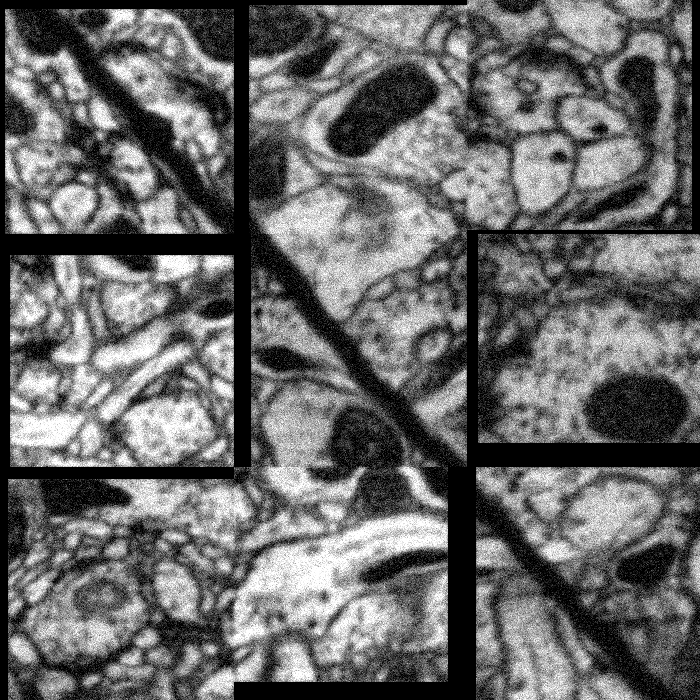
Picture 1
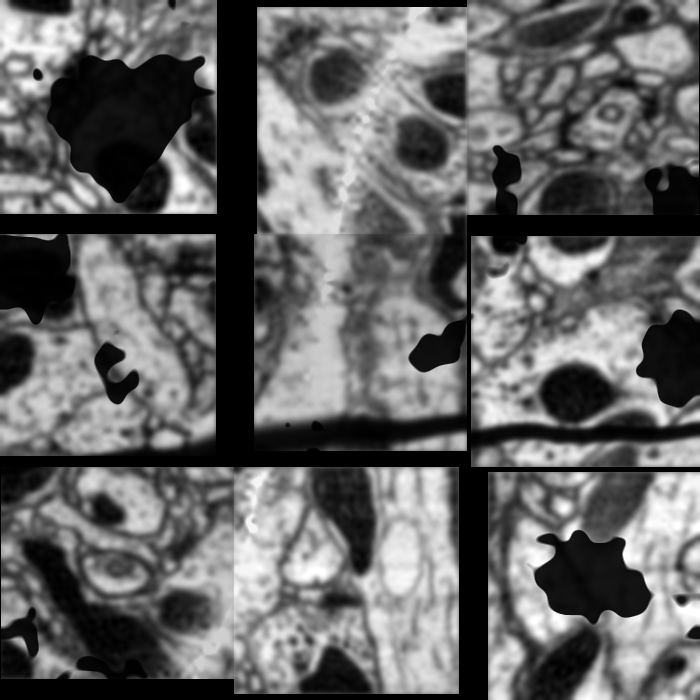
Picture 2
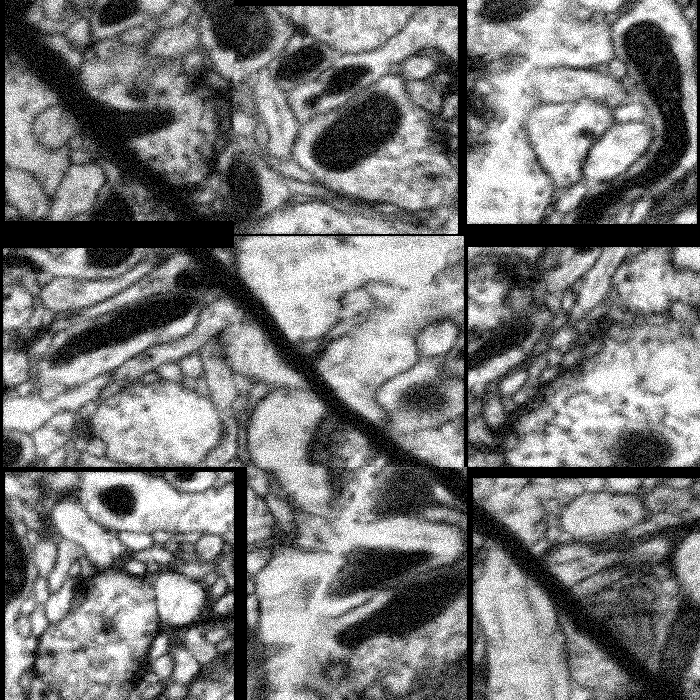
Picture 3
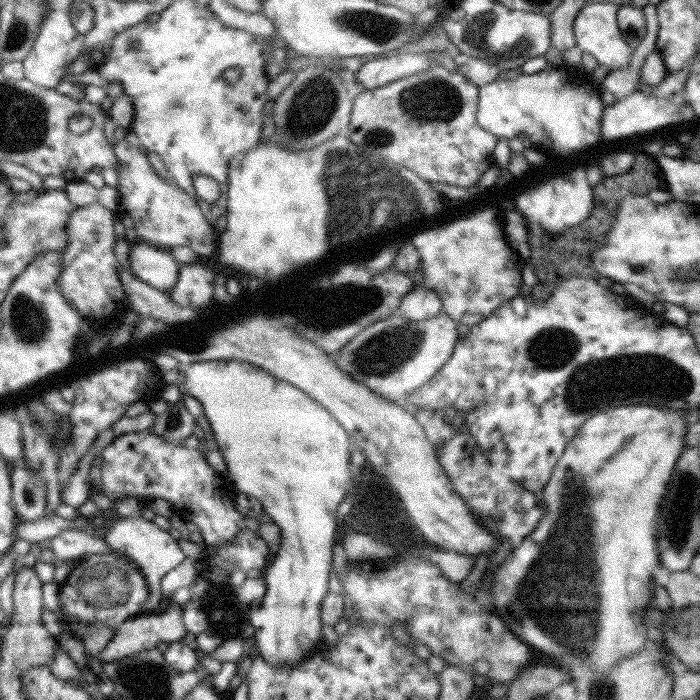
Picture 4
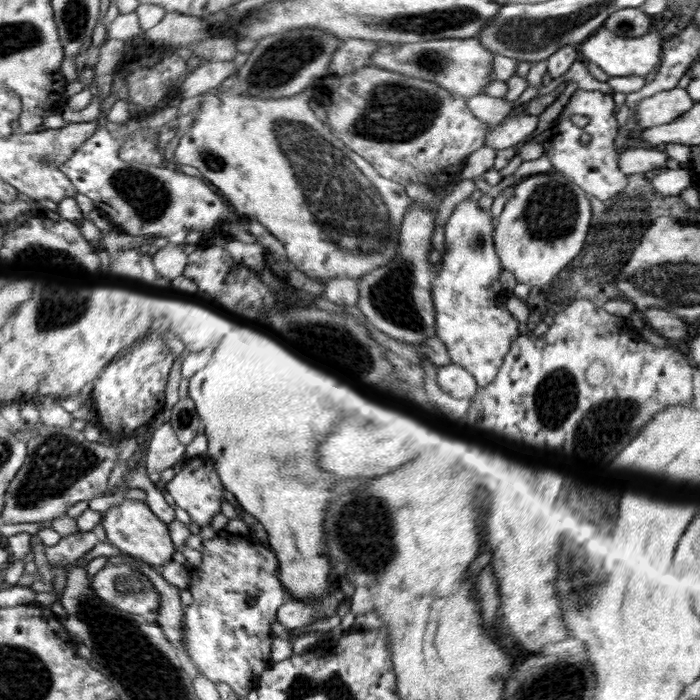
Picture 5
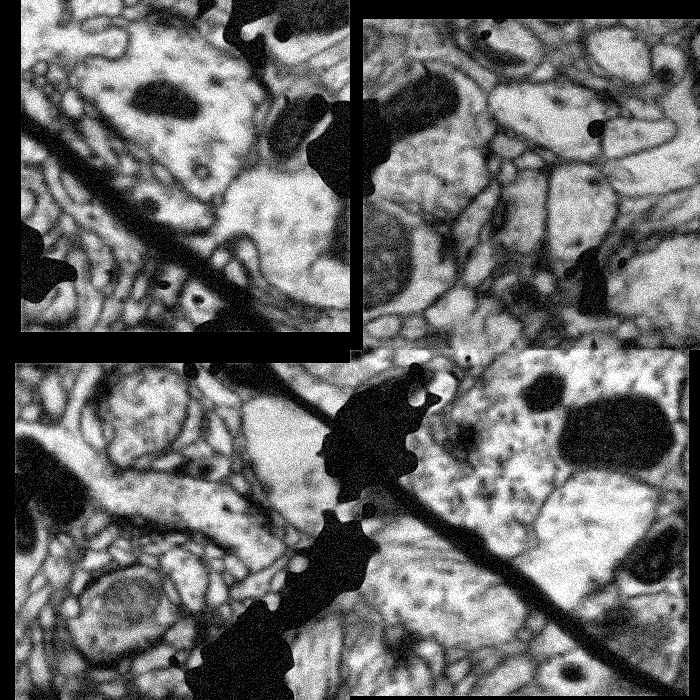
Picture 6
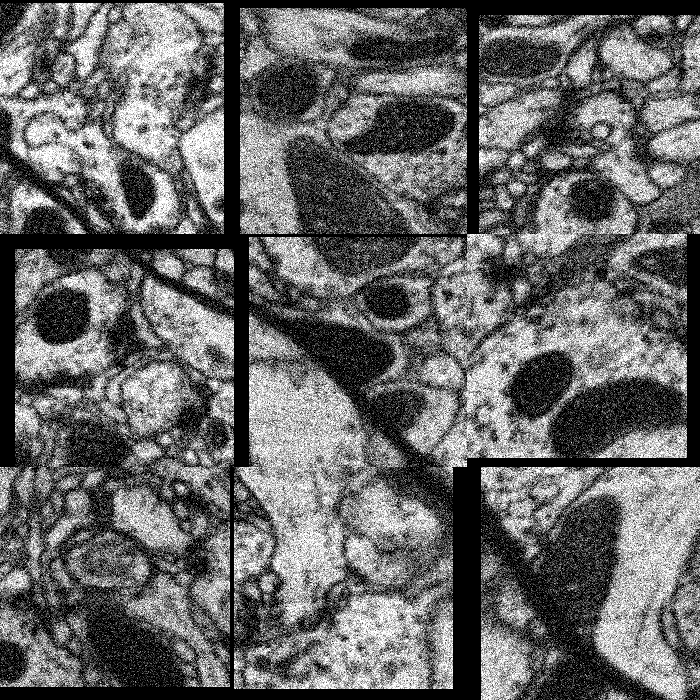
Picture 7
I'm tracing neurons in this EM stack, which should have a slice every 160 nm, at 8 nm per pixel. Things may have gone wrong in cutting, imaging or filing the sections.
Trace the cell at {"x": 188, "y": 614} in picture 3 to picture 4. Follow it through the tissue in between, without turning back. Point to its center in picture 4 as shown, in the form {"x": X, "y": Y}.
{"x": 155, "y": 551}

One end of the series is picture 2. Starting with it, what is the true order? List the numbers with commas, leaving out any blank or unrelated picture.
2, 5, 7, 4, 6, 1, 3

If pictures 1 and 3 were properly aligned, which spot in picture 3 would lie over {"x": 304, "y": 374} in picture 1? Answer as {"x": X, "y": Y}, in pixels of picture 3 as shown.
{"x": 275, "y": 388}

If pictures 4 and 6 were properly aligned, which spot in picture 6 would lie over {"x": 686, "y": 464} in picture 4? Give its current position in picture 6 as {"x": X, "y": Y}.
{"x": 678, "y": 518}

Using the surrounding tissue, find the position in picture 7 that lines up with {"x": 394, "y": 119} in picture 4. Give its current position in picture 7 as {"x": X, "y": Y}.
{"x": 370, "y": 132}

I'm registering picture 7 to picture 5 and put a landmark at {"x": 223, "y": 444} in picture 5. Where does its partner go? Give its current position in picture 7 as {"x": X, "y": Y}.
{"x": 266, "y": 449}

